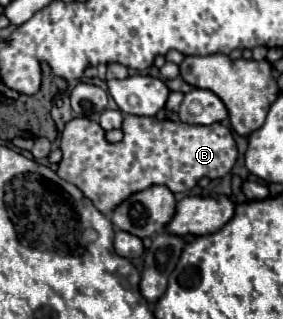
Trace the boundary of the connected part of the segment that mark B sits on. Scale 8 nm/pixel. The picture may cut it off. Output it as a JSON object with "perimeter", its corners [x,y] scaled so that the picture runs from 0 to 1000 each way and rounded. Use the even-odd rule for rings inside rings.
{"perimeter":[[[569,342],[555,361],[541,367],[477,367],[477,361],[442,361],[435,379],[435,442],[428,448],[385,448],[371,436],[371,411],[350,398],[350,386],[307,373],[307,367],[272,367],[251,373],[216,423],[216,473],[223,473],[223,498],[208,511],[201,549],[258,580],[272,580],[300,618],[314,618],[329,630],[329,643],[385,674],[435,624],[449,624],[463,605],[477,599],[505,599],[534,580],[583,580],[597,586],[611,605],[625,599],[668,599],[682,592],[717,555],[739,561],[767,561],[767,555],[795,555],[830,505],[837,505],[837,455],[823,442],[816,411],[781,392],[781,386],[753,386],[753,392],[661,392],[633,373],[625,354],[597,348],[597,342]],[[399,492],[428,492],[428,511],[399,511]]]}

